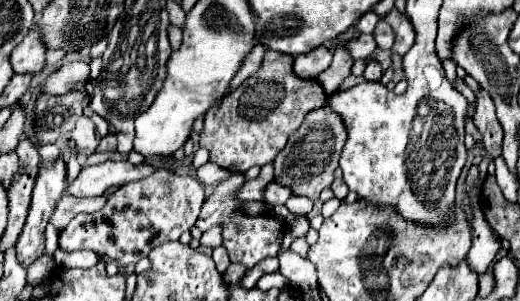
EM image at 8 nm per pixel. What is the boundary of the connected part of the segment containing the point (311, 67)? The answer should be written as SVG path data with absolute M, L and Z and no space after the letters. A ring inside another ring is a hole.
M318 47L316 51L296 55L294 57L294 71L300 79L316 79L332 61L332 53L326 47Z

